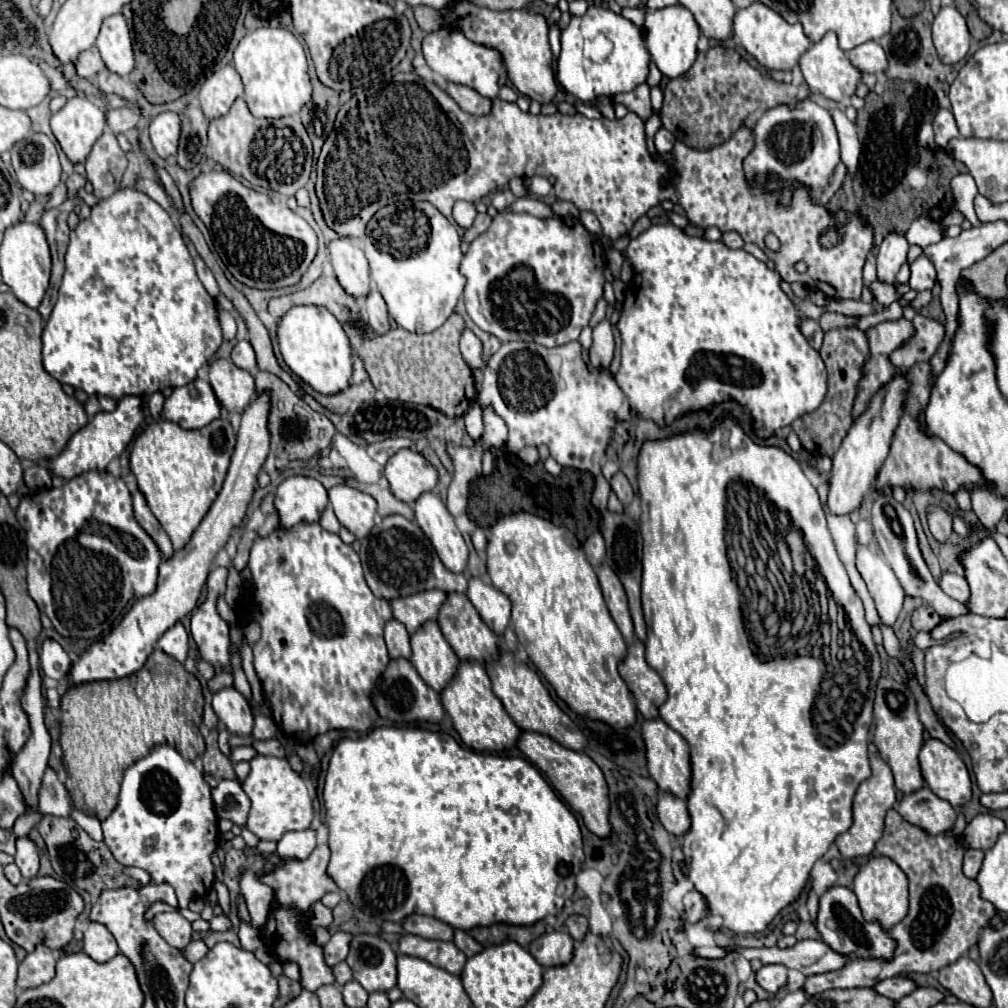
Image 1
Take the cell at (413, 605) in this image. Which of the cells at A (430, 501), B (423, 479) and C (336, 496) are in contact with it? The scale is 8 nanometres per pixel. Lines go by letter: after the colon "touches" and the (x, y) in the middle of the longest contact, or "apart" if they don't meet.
A: apart
B: apart
C: apart

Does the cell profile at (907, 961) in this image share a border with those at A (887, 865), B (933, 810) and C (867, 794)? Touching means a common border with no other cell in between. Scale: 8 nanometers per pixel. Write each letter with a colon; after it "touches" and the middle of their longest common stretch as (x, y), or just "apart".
A: touches (907, 883)
B: touches (915, 824)
C: touches (882, 831)

